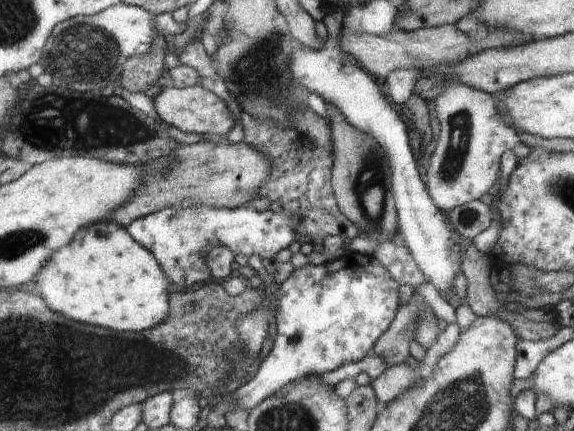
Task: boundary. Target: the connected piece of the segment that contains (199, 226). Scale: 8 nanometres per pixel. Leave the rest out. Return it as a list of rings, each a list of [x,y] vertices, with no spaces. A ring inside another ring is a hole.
[[[206,205],[168,206],[137,218],[125,229],[154,254],[164,268],[169,282],[174,282],[176,286],[192,286],[196,282],[207,280],[208,254],[220,244],[227,246],[234,254],[258,254],[262,259],[274,259],[280,250],[292,244],[296,235],[293,217],[285,209],[280,212],[272,212],[270,209],[257,212],[254,209],[232,210]]]

